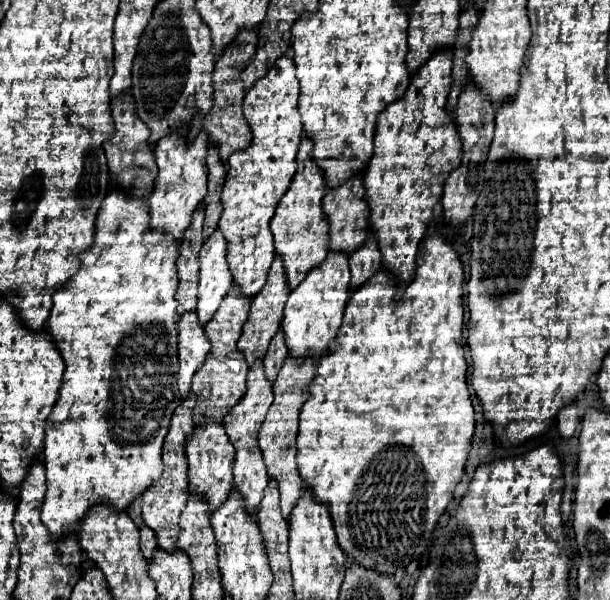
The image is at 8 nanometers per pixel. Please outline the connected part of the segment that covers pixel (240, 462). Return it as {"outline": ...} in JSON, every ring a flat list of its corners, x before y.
{"outline":[[256,362,256,366,252,366,252,370,248,372,248,390,244,394,244,398,230,410,228,418,224,418,224,428,226,434,230,438,230,442,236,448,236,460,234,460,234,486,240,492,240,496,244,498,244,506,248,510,248,514,256,514,260,508,260,500,264,496,264,490,268,486,268,474,266,474,266,466,260,458,260,448,258,448,258,432,260,426,266,418,266,412,274,400,272,394,272,384,266,380,264,374,264,366,262,362]]}

